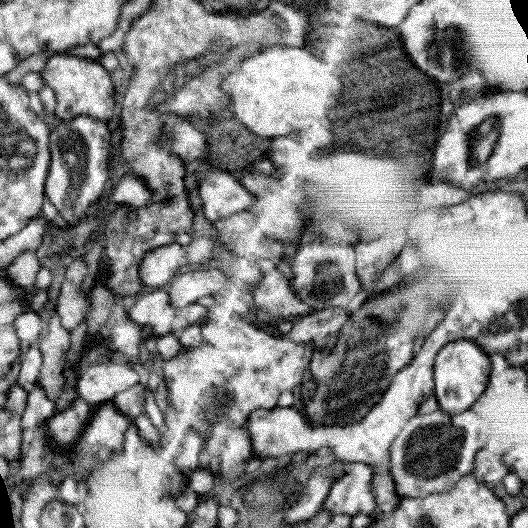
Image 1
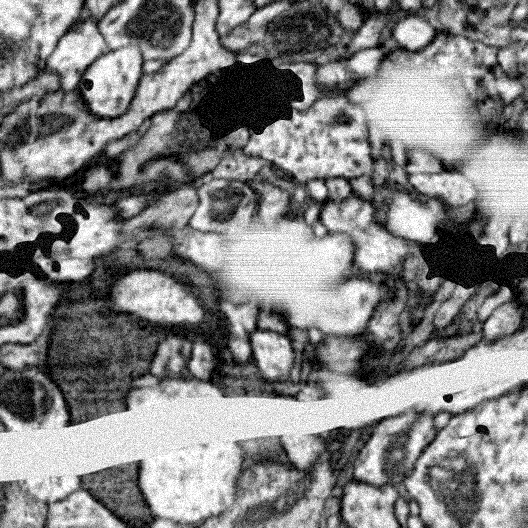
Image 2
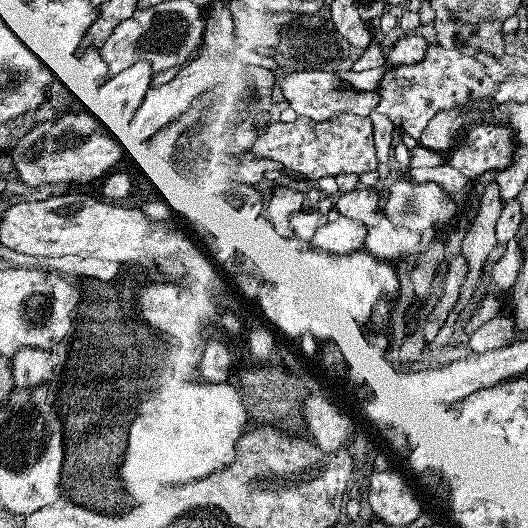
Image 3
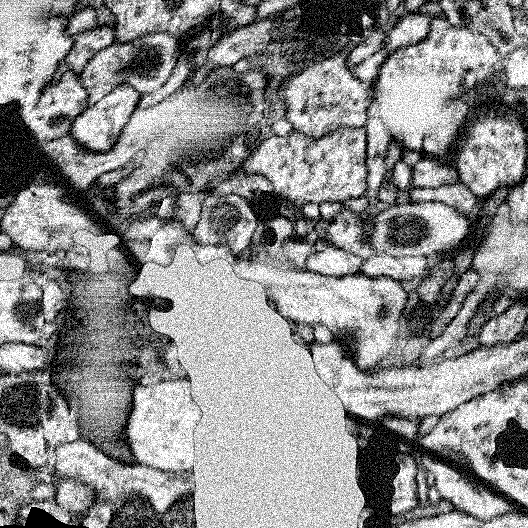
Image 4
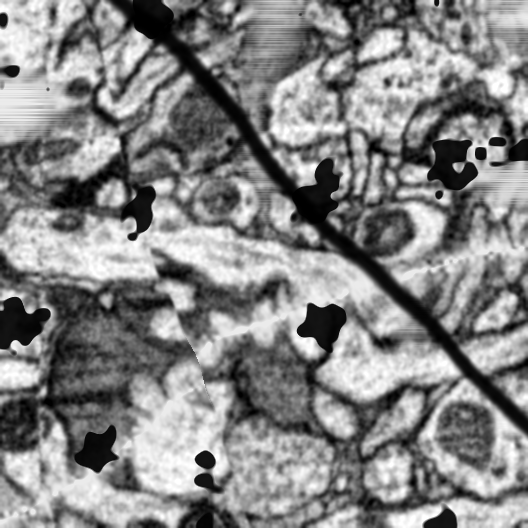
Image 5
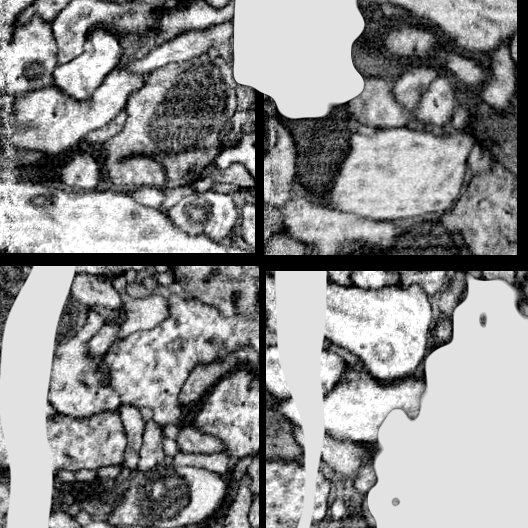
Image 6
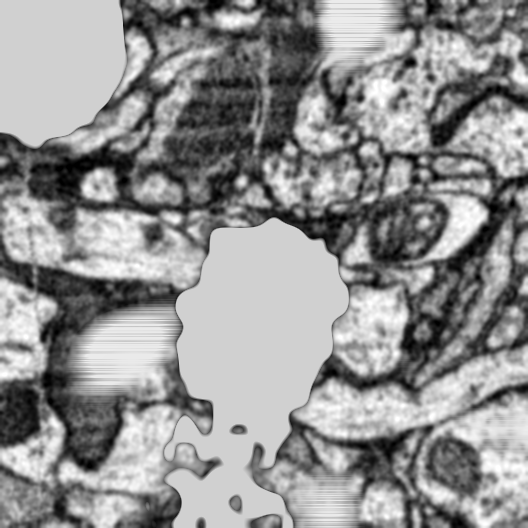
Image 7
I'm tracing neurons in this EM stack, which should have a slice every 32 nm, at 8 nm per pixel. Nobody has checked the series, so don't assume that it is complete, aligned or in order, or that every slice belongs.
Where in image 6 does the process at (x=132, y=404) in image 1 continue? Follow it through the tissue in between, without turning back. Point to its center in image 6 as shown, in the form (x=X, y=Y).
(x=191, y=440)

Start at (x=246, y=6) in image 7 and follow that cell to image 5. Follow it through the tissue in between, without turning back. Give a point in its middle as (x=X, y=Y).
(x=227, y=9)

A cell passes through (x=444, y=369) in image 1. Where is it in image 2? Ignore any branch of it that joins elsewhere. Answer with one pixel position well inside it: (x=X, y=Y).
(x=108, y=86)

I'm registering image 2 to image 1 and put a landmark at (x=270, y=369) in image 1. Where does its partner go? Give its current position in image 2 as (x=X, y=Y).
(x=283, y=137)

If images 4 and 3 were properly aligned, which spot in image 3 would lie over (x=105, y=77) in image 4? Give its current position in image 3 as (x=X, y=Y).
(x=124, y=50)

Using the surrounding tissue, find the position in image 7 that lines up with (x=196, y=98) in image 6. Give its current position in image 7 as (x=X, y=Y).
(x=221, y=106)

